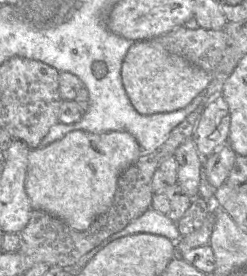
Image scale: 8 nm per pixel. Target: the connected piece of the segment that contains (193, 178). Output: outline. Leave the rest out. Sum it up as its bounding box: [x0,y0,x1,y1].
[175,137,203,198]

